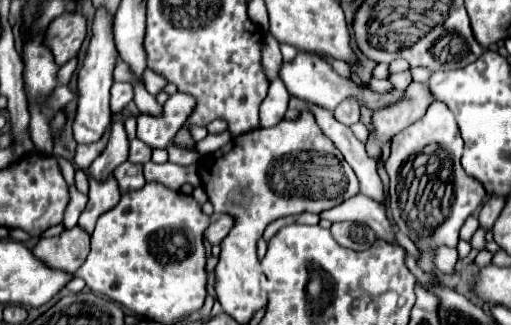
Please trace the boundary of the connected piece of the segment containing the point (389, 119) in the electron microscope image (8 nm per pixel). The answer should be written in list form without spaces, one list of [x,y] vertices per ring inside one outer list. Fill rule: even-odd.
[[[411,82],[405,90],[409,96],[401,98],[399,102],[385,106],[383,110],[377,110],[373,114],[373,126],[375,134],[369,136],[367,142],[367,154],[377,158],[381,154],[381,144],[391,140],[397,132],[405,130],[413,122],[425,116],[427,108],[433,104],[433,94],[429,92],[429,86],[423,82]]]

